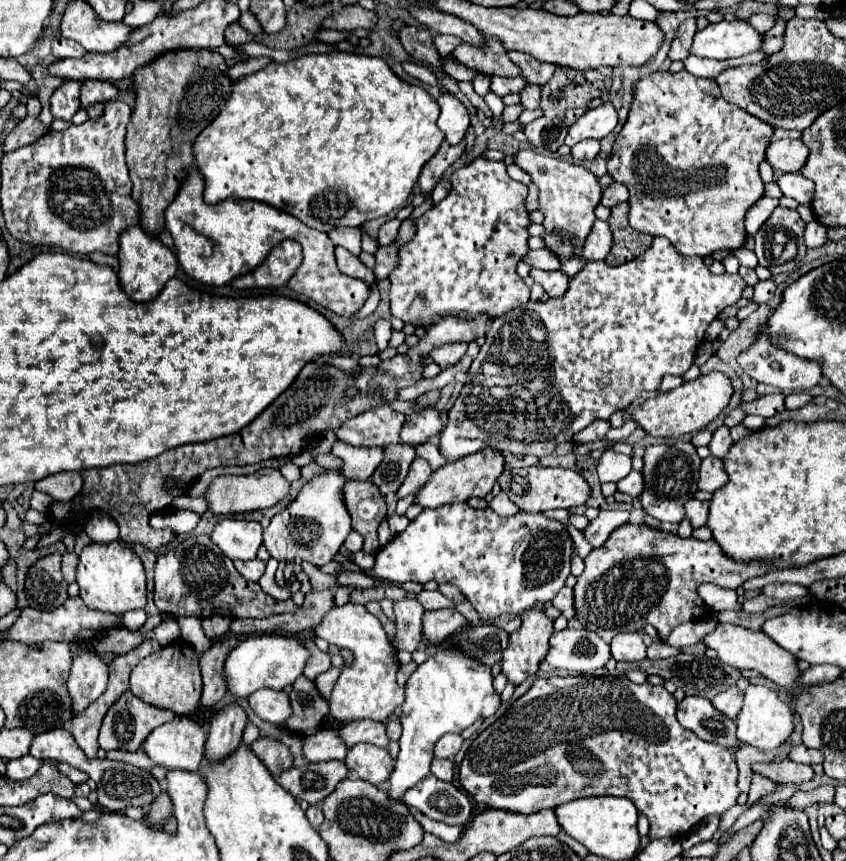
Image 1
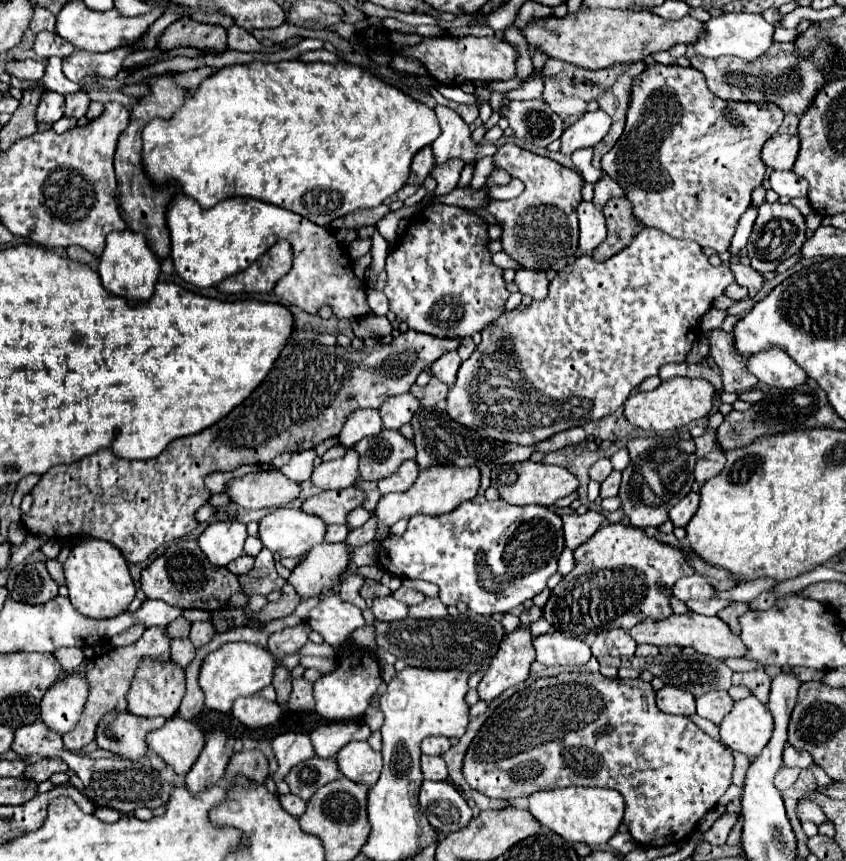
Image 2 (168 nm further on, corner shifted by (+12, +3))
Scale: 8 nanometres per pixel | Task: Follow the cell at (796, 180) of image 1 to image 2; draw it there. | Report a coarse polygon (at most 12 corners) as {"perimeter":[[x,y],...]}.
{"perimeter":[[771,172],[779,196],[807,196],[809,184],[795,172]]}

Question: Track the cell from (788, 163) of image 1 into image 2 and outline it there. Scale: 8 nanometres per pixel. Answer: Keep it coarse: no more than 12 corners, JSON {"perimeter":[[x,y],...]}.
{"perimeter":[[773,136],[761,152],[765,166],[791,170],[799,136]]}

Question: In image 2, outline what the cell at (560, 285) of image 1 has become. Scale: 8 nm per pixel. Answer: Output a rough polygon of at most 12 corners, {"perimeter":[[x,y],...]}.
{"perimeter":[[517,270],[513,280],[523,296],[543,300],[549,280],[545,272]]}

